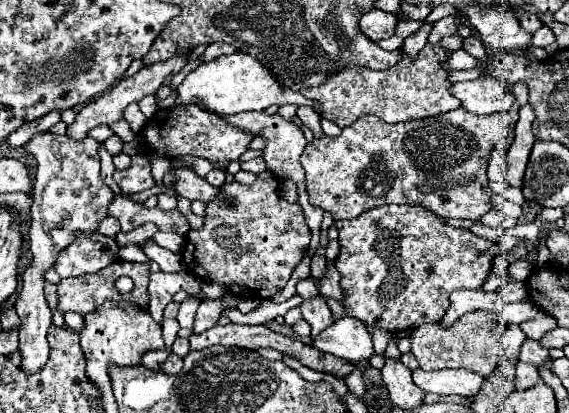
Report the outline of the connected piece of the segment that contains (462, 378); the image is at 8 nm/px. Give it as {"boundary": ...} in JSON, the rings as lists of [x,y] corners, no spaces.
{"boundary":[[[441,369],[441,371],[413,371],[413,381],[419,389],[425,393],[437,393],[437,395],[475,395],[483,381],[477,373],[465,371],[465,369]]]}

